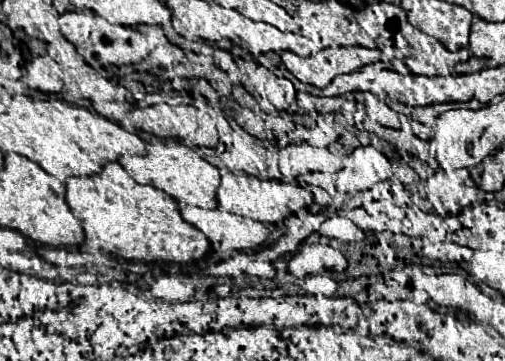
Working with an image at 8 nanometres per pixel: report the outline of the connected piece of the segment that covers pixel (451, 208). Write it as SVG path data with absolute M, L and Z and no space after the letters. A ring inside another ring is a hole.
M443 171L431 175L421 185L423 185L425 199L431 203L433 211L437 215L459 213L461 207L467 207L469 203L485 201L485 193L481 189L477 189L477 187L455 185L455 183L451 187L445 187L443 185Z

